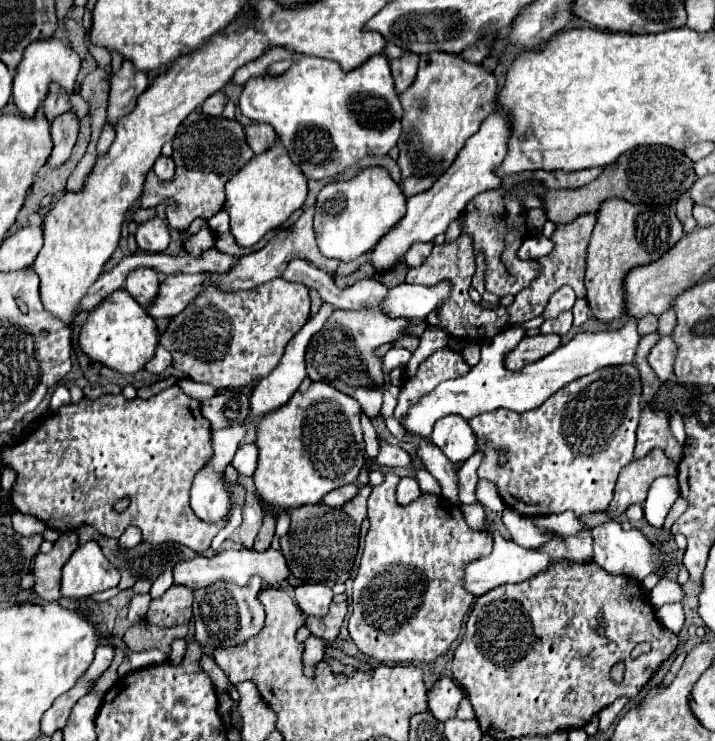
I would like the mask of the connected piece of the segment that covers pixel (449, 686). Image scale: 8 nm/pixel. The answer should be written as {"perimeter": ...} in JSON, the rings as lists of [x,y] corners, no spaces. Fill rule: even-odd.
{"perimeter":[[[440,677],[428,693],[428,709],[438,721],[448,721],[456,717],[462,697],[464,693],[460,685],[456,685],[450,677]]]}

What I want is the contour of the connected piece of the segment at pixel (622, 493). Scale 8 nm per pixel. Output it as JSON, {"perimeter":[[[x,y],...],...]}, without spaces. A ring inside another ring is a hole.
{"perimeter":[[[652,449],[644,459],[636,459],[632,465],[624,467],[618,477],[614,499],[608,505],[608,515],[612,519],[620,517],[630,505],[644,503],[648,487],[654,479],[676,473],[676,463],[666,457],[662,449]]]}

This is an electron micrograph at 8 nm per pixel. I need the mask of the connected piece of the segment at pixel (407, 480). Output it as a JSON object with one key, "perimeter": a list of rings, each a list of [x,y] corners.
{"perimeter":[[[402,477],[400,483],[398,483],[398,489],[396,489],[396,497],[398,497],[398,503],[410,503],[414,499],[418,499],[418,495],[422,495],[420,487],[418,487],[418,481],[414,477]]]}

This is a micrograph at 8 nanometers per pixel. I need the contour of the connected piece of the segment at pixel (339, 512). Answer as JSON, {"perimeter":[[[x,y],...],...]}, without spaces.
{"perimeter":[[[370,485],[362,487],[348,505],[338,509],[318,503],[296,507],[296,511],[290,511],[292,523],[288,533],[280,539],[280,547],[292,575],[306,583],[324,583],[328,587],[344,583],[350,577],[358,549],[358,533],[366,517],[366,499],[370,491],[372,491]]]}

